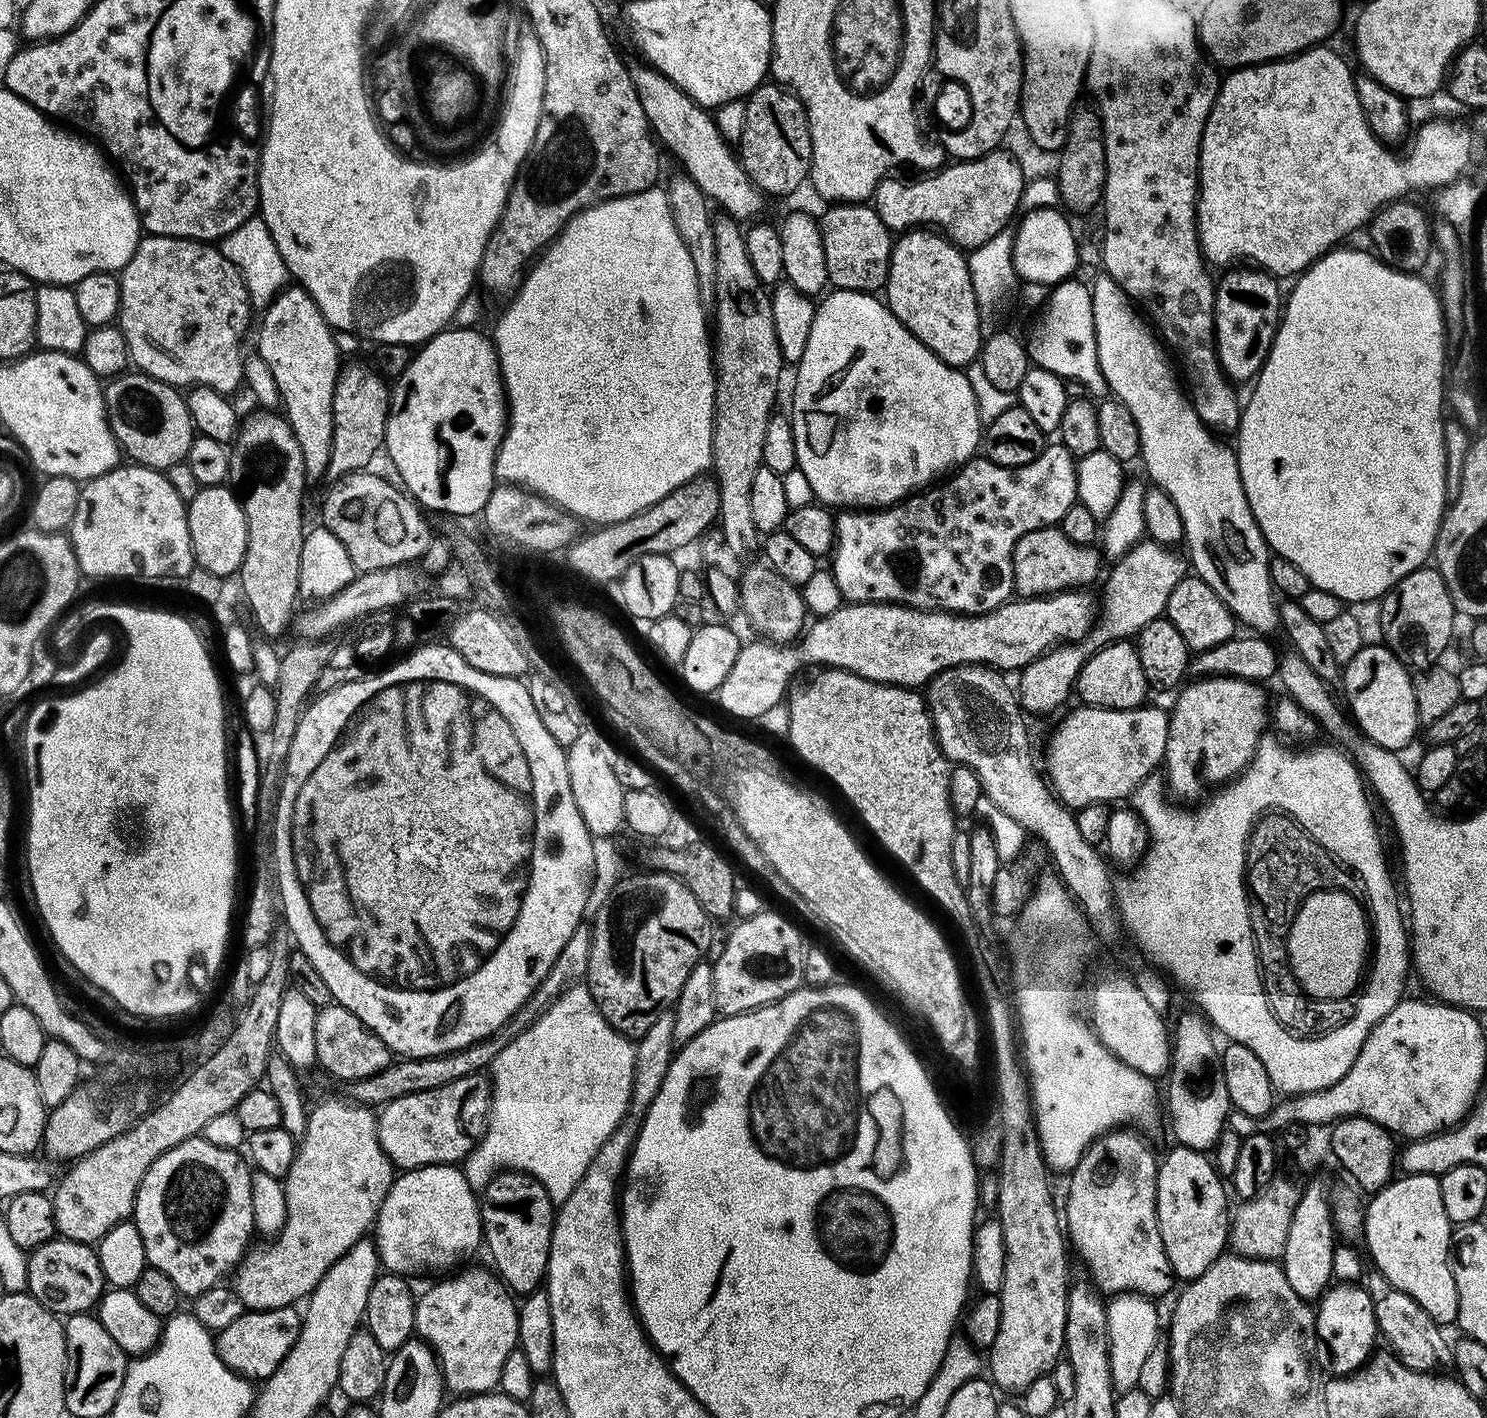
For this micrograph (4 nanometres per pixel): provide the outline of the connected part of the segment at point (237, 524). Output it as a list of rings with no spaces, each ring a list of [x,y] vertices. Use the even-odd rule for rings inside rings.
[[[208,490],[203,493],[191,505],[188,518],[188,533],[192,543],[192,553],[194,562],[199,571],[210,574],[218,578],[221,582],[228,580],[239,581],[243,577],[246,562],[250,556],[250,542],[252,541],[252,530],[248,526],[248,520],[244,516],[244,511],[240,509],[240,501],[228,490]]]

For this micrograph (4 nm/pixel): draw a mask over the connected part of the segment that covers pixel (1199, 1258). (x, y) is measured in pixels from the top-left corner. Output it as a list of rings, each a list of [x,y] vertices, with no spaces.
[[[1172,1146],[1156,1170],[1156,1221],[1166,1258],[1177,1281],[1191,1282],[1205,1274],[1229,1247],[1230,1207],[1221,1173],[1205,1153]]]

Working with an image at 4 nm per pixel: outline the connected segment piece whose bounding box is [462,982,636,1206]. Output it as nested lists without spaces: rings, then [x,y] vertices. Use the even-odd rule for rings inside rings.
[[[577,982],[565,988],[525,1032],[519,1032],[513,1040],[509,1040],[490,1065],[490,1080],[494,1087],[492,1089],[492,1111],[488,1114],[488,1128],[484,1131],[484,1137],[477,1144],[476,1149],[469,1154],[467,1160],[463,1161],[462,1164],[465,1177],[469,1180],[472,1189],[483,1190],[497,1172],[515,1170],[525,1172],[526,1175],[542,1182],[542,1186],[548,1191],[548,1196],[552,1199],[553,1205],[558,1206],[562,1202],[566,1202],[566,1198],[570,1198],[570,1194],[574,1194],[574,1186],[578,1186],[578,1182],[582,1182],[582,1174],[586,1174],[590,1162],[594,1162],[594,1154],[598,1154],[598,1150],[602,1150],[602,1146],[612,1137],[616,1127],[624,1123],[629,1115],[635,1066],[635,1043],[622,1033],[615,1032],[608,1025],[606,1018],[602,1018],[602,1014],[591,994],[589,994],[587,987],[583,983]]]

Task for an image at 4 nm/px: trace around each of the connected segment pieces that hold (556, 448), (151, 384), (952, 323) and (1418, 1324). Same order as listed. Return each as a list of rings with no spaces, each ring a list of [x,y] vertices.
[[[641,190],[621,196],[593,198],[585,204],[566,209],[555,228],[549,232],[544,247],[536,253],[527,268],[519,277],[521,280],[508,301],[501,306],[494,327],[496,343],[500,346],[515,400],[515,428],[504,451],[503,471],[508,474],[529,472],[544,483],[543,491],[560,504],[600,522],[613,520],[613,525],[619,526],[647,508],[653,508],[676,487],[713,463],[712,422],[716,407],[716,379],[712,364],[708,361],[706,316],[700,305],[690,260],[678,247],[666,223],[666,208],[661,197],[659,200],[652,190]]]
[[[128,370],[111,377],[103,389],[108,425],[129,461],[157,470],[191,461],[198,433],[183,395],[172,384],[140,370]]]
[[[908,238],[897,244],[900,245],[893,252],[891,249],[887,255],[884,270],[882,297],[884,296],[883,303],[887,311],[892,313],[895,320],[899,320],[909,334],[918,338],[918,342],[922,342],[922,346],[926,346],[926,350],[930,350],[930,354],[934,354],[934,358],[940,363],[952,369],[953,372],[961,374],[971,372],[981,363],[980,352],[983,350],[986,332],[980,329],[982,319],[969,285],[965,283],[962,276],[960,281],[955,266],[943,256],[945,253],[935,243],[924,238]]]
[[[1371,1271],[1364,1282],[1365,1290],[1370,1294],[1374,1304],[1374,1314],[1381,1337],[1388,1342],[1387,1346],[1396,1356],[1399,1363],[1416,1372],[1433,1371],[1440,1360],[1449,1361],[1453,1353],[1453,1345],[1444,1338],[1440,1326],[1430,1317],[1428,1312],[1408,1296],[1396,1289],[1384,1275]]]

